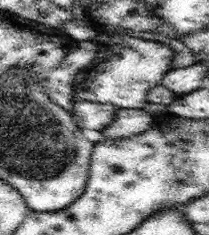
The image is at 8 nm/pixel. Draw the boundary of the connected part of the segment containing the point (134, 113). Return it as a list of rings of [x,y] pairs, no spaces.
[[[121,108],[117,121],[102,132],[102,137],[106,137],[106,139],[129,139],[149,132],[155,123],[156,116],[145,108]]]

